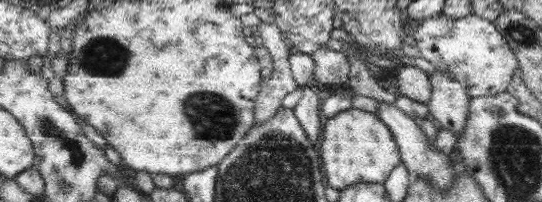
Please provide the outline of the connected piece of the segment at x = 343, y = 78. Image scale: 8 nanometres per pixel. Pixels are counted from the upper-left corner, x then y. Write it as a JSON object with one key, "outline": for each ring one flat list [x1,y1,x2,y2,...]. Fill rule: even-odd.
{"outline":[[322,48,313,52,311,57,316,62,314,71,316,81,324,85,346,85,350,80,350,60,346,54]]}

